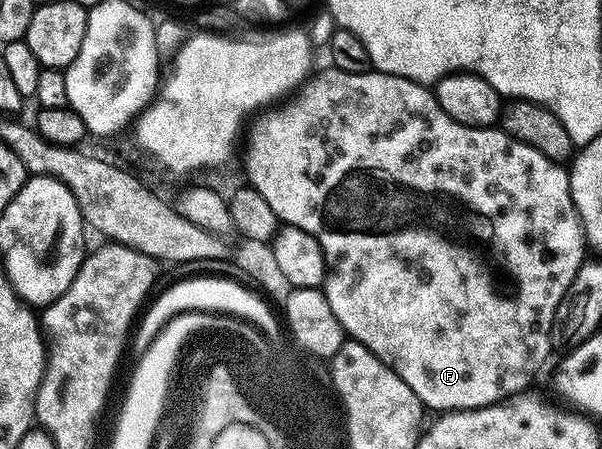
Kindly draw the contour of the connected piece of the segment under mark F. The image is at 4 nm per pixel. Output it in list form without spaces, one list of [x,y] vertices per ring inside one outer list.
[[[328,66],[326,70],[321,72],[320,75],[314,74],[303,85],[297,101],[289,104],[283,111],[262,116],[262,118],[264,117],[263,124],[252,135],[251,149],[247,153],[247,175],[251,178],[248,179],[250,186],[254,187],[257,193],[261,193],[261,197],[265,197],[265,201],[269,201],[269,209],[273,209],[273,213],[277,213],[280,224],[305,229],[305,233],[313,235],[319,242],[327,262],[327,277],[321,290],[329,301],[329,309],[333,309],[333,317],[337,317],[337,321],[342,325],[344,332],[354,342],[360,343],[365,349],[372,351],[385,366],[393,368],[397,377],[401,377],[401,381],[405,381],[405,385],[409,385],[409,389],[413,389],[413,393],[419,398],[419,402],[423,404],[424,408],[431,410],[432,407],[435,413],[472,411],[478,407],[492,407],[494,403],[502,403],[503,400],[510,399],[512,395],[526,392],[530,388],[527,386],[534,381],[535,374],[542,369],[543,362],[546,361],[547,354],[551,351],[551,341],[553,343],[552,327],[555,324],[558,306],[561,305],[566,291],[573,285],[579,267],[585,262],[585,255],[583,255],[583,251],[585,252],[583,222],[579,220],[579,214],[571,196],[571,177],[568,168],[562,162],[545,157],[545,153],[525,145],[521,140],[506,135],[502,129],[466,127],[457,121],[453,121],[453,117],[449,117],[449,113],[445,113],[445,109],[441,109],[434,90],[430,86],[415,83],[412,79],[406,79],[405,77],[386,75],[384,71],[374,69],[368,69],[361,73],[345,73],[341,69]]]

